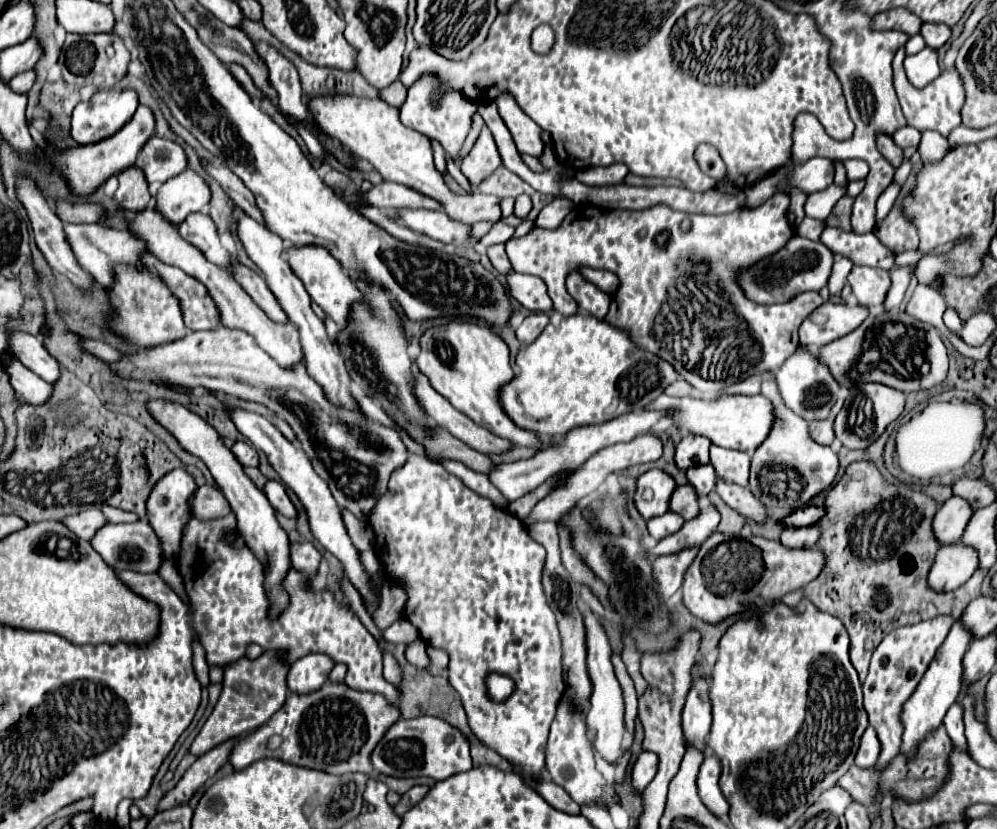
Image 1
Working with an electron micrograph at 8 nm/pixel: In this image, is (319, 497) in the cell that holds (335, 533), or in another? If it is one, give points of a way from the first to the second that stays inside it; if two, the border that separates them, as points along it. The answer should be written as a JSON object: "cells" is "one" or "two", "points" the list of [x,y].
{"cells":"one","points":[[331,515]]}

